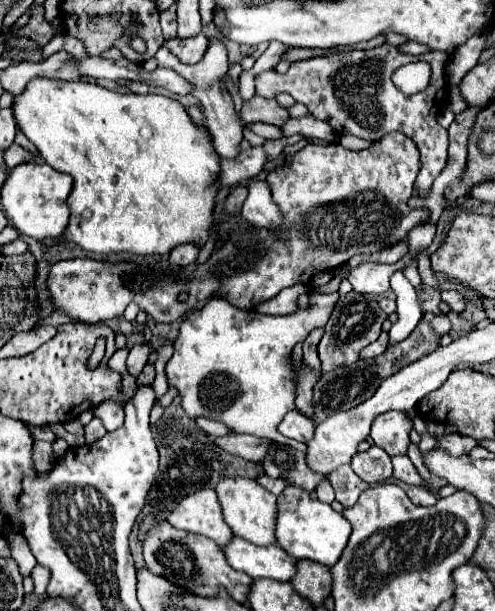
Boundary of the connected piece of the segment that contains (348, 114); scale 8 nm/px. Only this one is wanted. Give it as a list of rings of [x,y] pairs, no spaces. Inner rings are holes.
[[[380,45],[368,51],[348,51],[298,61],[290,65],[286,75],[264,71],[254,77],[254,83],[256,95],[266,99],[276,97],[278,93],[292,95],[298,103],[304,103],[316,119],[326,121],[338,135],[350,133],[368,141],[378,141],[390,131],[402,131],[418,145],[422,155],[422,169],[414,187],[428,187],[428,191],[416,197],[428,197],[432,183],[444,169],[448,157],[448,131],[436,121],[440,109],[446,105],[446,61],[448,53],[442,51],[430,51],[414,57],[398,53],[396,47]],[[412,61],[428,61],[434,69],[434,75],[422,93],[408,97],[394,87],[390,77],[394,69]]]

